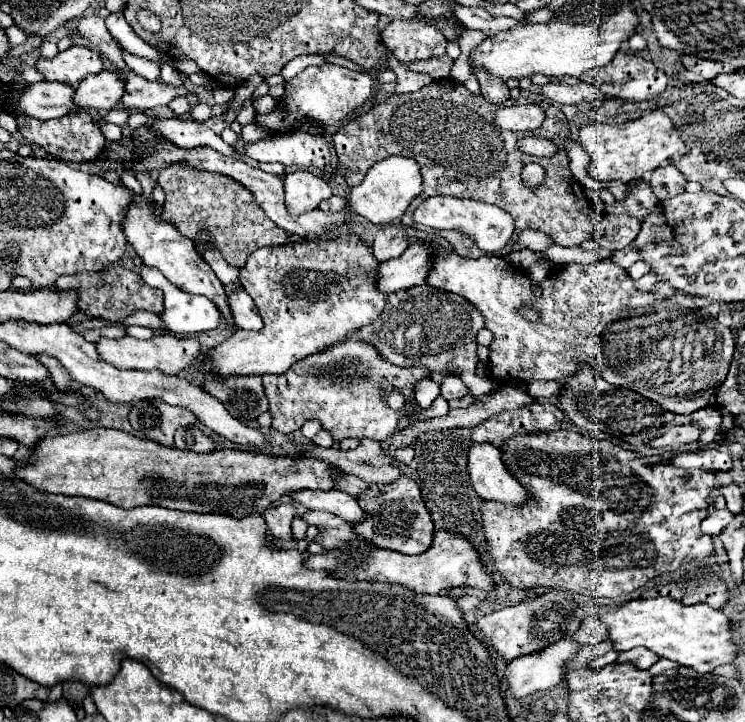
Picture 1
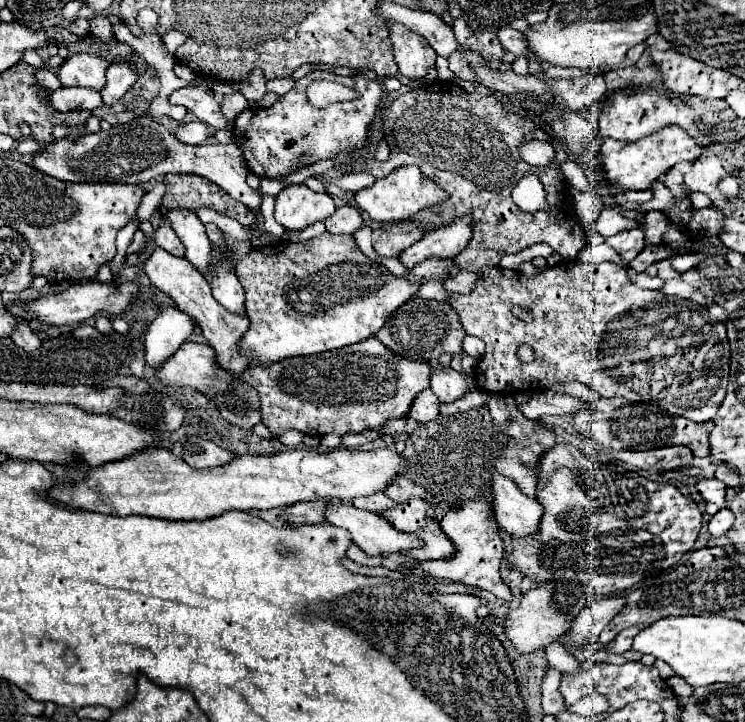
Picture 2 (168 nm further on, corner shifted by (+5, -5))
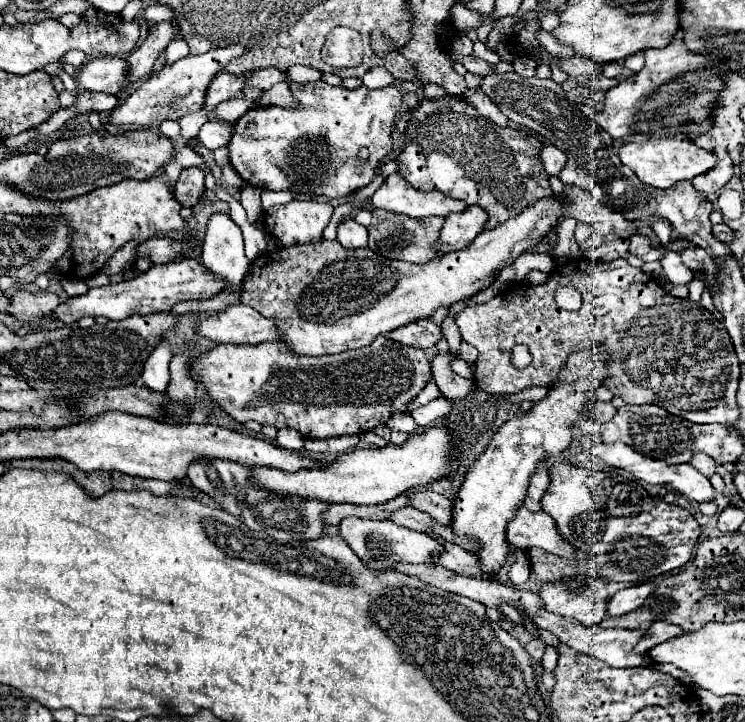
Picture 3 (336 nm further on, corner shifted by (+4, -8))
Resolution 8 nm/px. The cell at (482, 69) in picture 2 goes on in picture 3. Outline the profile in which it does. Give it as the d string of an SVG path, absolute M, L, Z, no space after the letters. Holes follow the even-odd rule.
M466 55L464 59L462 59L462 65L468 69L468 73L472 73L472 75L476 75L476 77L488 77L488 75L496 75L496 69L494 69L494 65L490 65L488 61L484 61L484 59L476 59L474 55Z

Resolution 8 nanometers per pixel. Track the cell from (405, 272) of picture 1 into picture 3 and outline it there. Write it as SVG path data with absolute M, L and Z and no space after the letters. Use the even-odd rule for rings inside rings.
M472 205L460 213L448 215L444 219L440 237L434 245L436 253L448 253L448 251L468 247L476 239L476 235L484 229L486 219L488 219L488 213L484 213L484 209L478 205Z

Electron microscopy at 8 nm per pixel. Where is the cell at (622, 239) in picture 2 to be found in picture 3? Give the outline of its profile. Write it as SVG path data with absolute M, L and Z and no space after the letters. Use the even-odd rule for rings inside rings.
M640 233L630 235L630 249L628 251L632 255L636 255L638 259L642 259L642 261L656 261L660 257L660 251L654 249L650 245L650 241L644 235L640 235Z

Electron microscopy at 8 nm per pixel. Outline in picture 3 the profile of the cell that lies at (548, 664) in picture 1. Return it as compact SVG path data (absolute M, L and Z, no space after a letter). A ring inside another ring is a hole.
M634 585L634 587L620 589L618 593L614 593L608 599L606 615L608 617L620 617L620 615L626 615L626 613L638 609L652 591L654 591L654 585Z

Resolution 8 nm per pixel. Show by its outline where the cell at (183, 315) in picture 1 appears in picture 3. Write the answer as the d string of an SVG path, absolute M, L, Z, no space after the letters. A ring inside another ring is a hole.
M160 339L156 349L152 351L152 355L148 357L148 361L144 365L146 371L142 373L142 379L144 379L144 383L146 383L146 387L150 391L156 391L156 393L164 393L166 391L166 385L170 381L168 363L170 363L172 357L174 357L174 353L172 353L170 341Z

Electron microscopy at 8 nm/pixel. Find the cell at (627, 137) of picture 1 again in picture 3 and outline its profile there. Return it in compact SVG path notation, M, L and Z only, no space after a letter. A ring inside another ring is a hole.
M652 139L652 141L640 143L640 145L624 143L620 147L618 155L620 155L620 161L628 163L628 167L634 171L634 175L644 185L652 185L652 187L658 187L658 189L668 189L682 179L692 179L696 175L702 175L716 165L716 155L714 153L692 145L688 139Z

